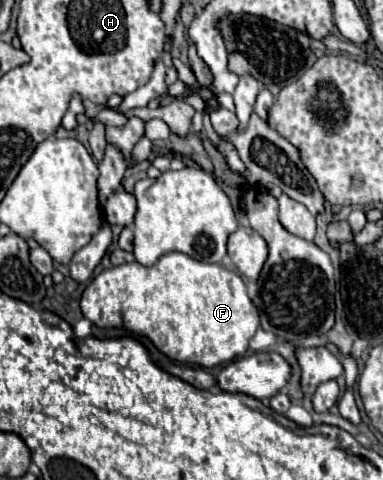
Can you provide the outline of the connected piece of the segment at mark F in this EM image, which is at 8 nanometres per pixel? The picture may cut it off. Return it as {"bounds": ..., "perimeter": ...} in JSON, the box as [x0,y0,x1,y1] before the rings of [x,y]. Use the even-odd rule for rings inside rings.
{"bounds":[80,253,260,367],"perimeter":[[[166,253],[152,267],[144,267],[138,261],[104,269],[84,289],[80,309],[86,319],[98,327],[120,327],[134,335],[146,335],[164,355],[178,363],[218,367],[248,351],[248,343],[260,327],[258,311],[248,297],[242,277],[216,263],[202,263],[186,253]]]}

